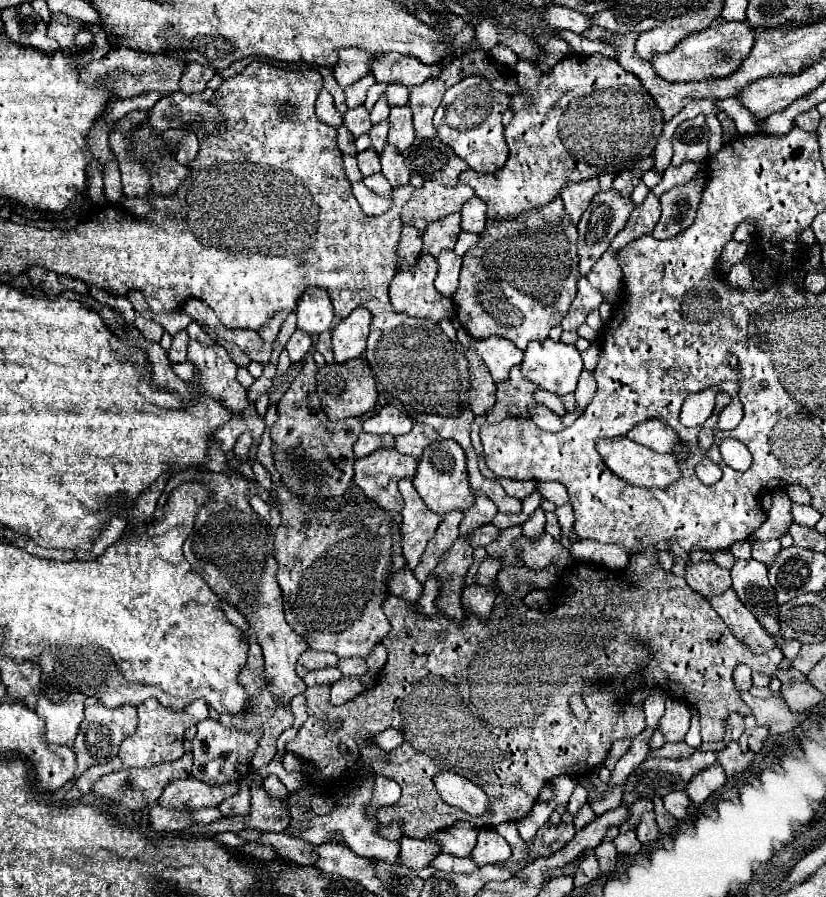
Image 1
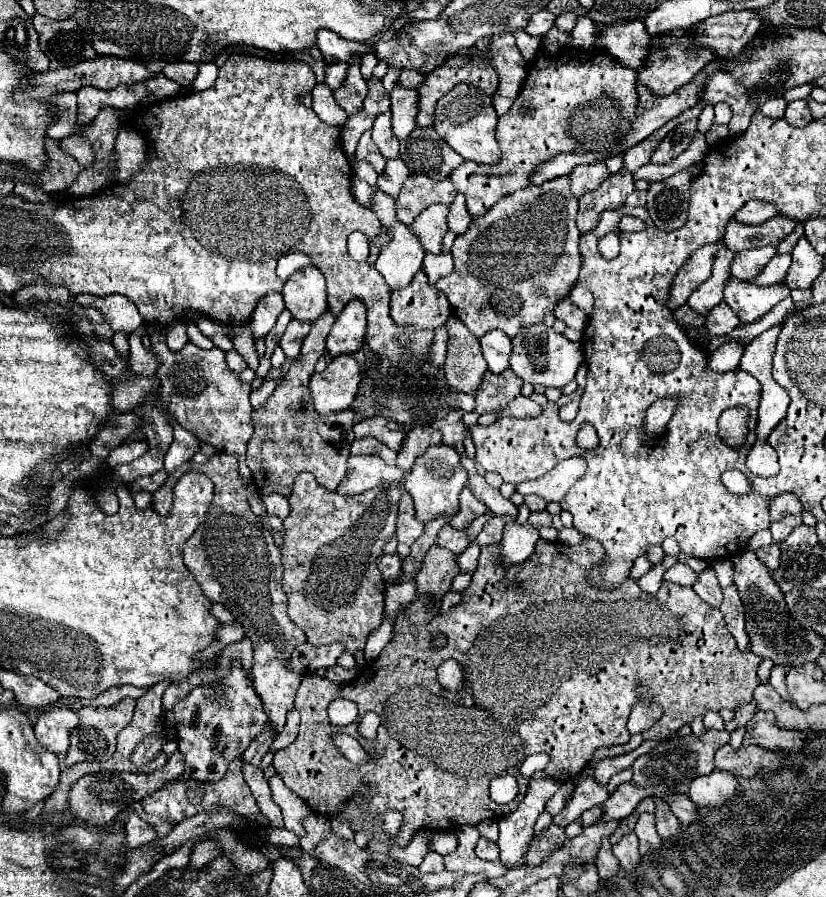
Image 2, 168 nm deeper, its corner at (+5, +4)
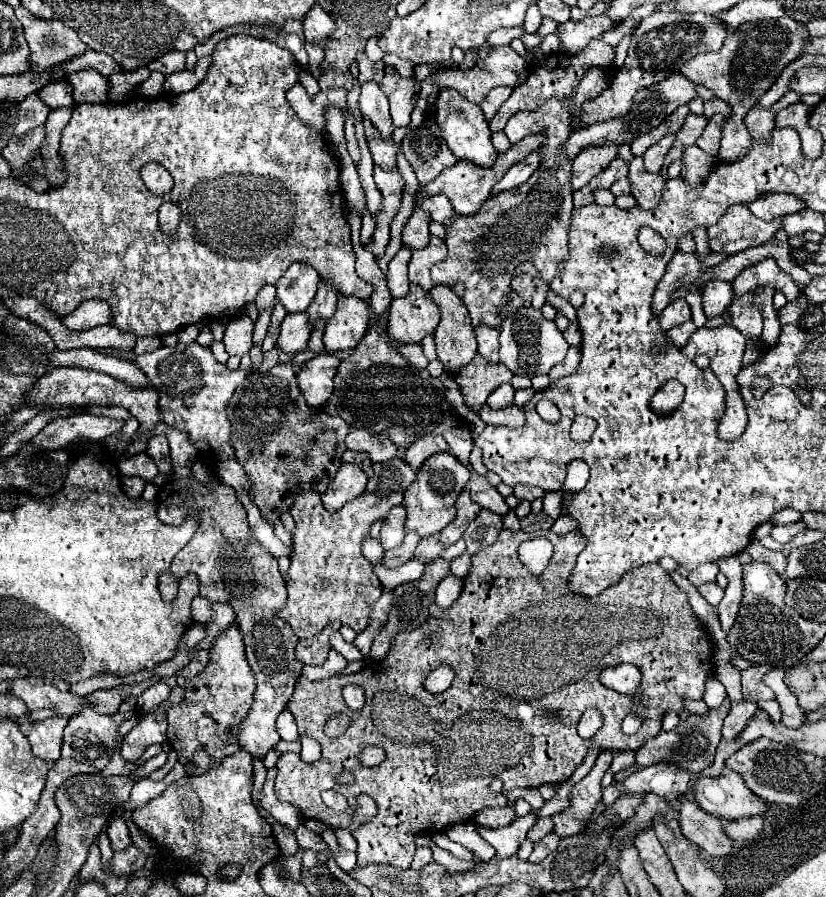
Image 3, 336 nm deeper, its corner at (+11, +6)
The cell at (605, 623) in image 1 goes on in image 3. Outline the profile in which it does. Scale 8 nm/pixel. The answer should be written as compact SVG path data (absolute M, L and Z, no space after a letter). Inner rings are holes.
M503 530L493 546L487 546L473 556L473 566L463 578L463 590L455 604L447 608L441 618L429 618L417 630L397 632L383 662L367 662L363 670L355 674L331 676L319 682L299 678L287 708L295 716L299 734L315 738L321 744L323 754L313 764L303 764L299 754L281 754L277 760L275 794L279 800L297 806L303 818L315 818L329 828L351 830L357 840L357 866L383 862L403 870L411 868L415 832L443 832L455 822L467 822L483 808L507 806L505 794L487 790L489 782L495 778L503 782L505 792L513 788L557 784L565 782L575 772L591 746L605 750L641 748L649 738L661 732L661 720L665 712L673 710L679 714L685 710L685 700L703 700L707 680L715 678L713 642L695 618L687 592L671 580L661 564L655 562L635 568L635 574L625 574L615 586L597 594L597 598L583 598L573 594L567 582L578 555L587 546L587 539L575 532L557 536L547 530L545 538L553 544L555 550L545 572L535 576L517 556L517 546L521 540L531 540L535 536L539 534L523 530L511 534L509 530ZM443 662L457 670L457 678L443 694L429 694L423 688L427 666L429 670L435 670ZM623 662L635 664L643 674L641 694L645 698L647 718L633 736L625 736L621 732L621 720L635 708L633 698L605 688L599 682L603 668ZM347 684L357 684L365 690L363 710L355 712L347 708L341 696L341 690ZM585 708L597 708L603 714L603 726L591 740L585 740L577 734L577 724ZM341 712L349 714L351 726L339 738L329 738L325 734L325 724L329 716ZM365 746L383 748L387 752L387 760L375 768L361 766L357 762L357 754ZM343 772L351 772L355 782L341 784L337 776ZM323 790L335 790L343 794L349 802L349 808L345 812L327 808L321 800ZM359 794L369 794L375 798L379 812L371 822L355 826L351 816L355 812Z

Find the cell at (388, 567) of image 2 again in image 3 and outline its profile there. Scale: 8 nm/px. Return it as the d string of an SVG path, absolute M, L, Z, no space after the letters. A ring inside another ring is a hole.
M367 538L367 540L363 542L363 556L365 556L371 564L381 564L383 554L385 554L385 550L383 550L383 546L381 546L377 540Z

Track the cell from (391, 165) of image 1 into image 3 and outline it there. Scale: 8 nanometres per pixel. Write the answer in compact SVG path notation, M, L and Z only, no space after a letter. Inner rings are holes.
M367 82L361 86L361 96L359 96L359 108L363 118L369 118L371 124L379 130L381 138L389 138L393 132L393 122L389 116L389 102L383 90L375 82Z

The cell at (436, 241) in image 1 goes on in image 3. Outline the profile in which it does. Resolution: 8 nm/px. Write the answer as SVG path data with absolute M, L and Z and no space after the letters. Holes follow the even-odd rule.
M417 206L415 212L411 214L409 222L403 228L403 244L409 246L411 250L419 250L419 248L427 246L427 242L429 242L429 222L431 222L431 214L427 214L427 210Z

